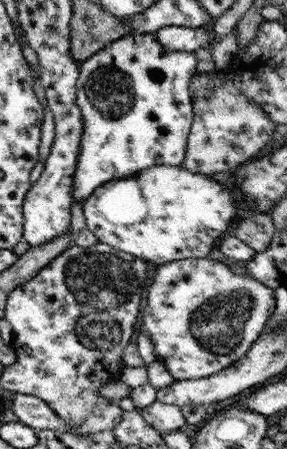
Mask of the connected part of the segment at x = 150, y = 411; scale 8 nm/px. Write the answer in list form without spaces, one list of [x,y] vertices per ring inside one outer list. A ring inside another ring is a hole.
[[[155,401],[141,409],[139,414],[148,426],[161,433],[187,428],[180,408],[174,404],[163,404]]]

